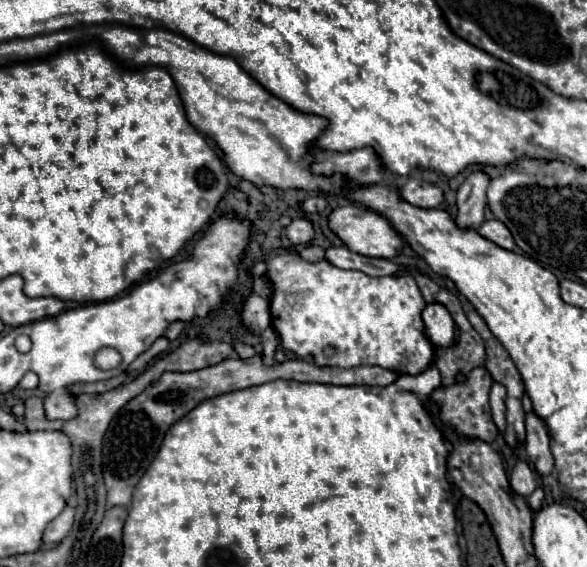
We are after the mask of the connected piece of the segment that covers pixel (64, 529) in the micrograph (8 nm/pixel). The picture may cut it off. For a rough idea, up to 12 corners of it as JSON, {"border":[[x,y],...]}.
{"border":[[66,506],[44,532],[46,544],[58,542],[74,524],[74,508]]}

